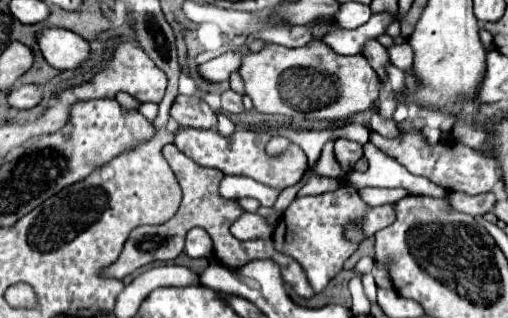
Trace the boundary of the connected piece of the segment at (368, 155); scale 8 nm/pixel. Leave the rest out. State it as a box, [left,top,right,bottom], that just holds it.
[347,143,449,197]

